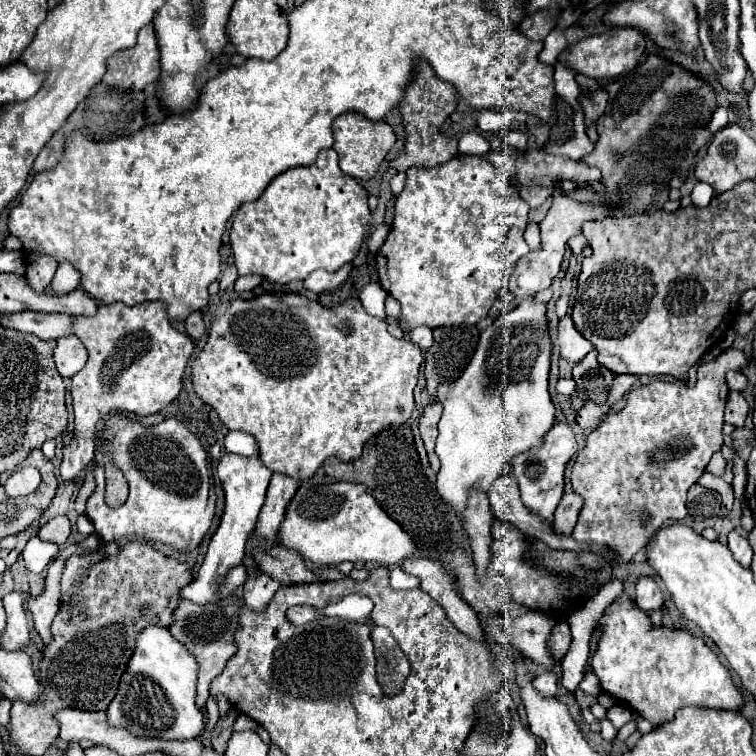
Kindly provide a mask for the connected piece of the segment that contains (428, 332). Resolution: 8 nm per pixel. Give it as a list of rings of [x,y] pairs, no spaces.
[[[428,327],[412,329],[408,335],[410,335],[410,339],[412,339],[418,347],[422,347],[422,349],[428,349],[430,343],[432,343],[432,329],[428,329]]]

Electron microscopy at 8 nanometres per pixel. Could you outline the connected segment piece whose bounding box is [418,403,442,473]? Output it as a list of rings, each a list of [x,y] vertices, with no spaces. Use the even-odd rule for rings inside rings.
[[[430,403],[424,407],[422,411],[422,417],[420,417],[420,423],[418,423],[418,429],[420,429],[420,435],[422,435],[422,441],[424,441],[424,447],[428,451],[428,459],[430,459],[430,465],[432,465],[432,471],[438,473],[440,469],[440,461],[438,461],[438,455],[434,453],[434,441],[436,441],[436,423],[442,415],[442,405],[440,403]]]

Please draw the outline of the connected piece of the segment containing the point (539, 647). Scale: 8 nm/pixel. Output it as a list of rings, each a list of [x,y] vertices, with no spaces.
[[[528,611],[520,619],[508,619],[504,615],[486,615],[480,617],[480,627],[488,631],[490,641],[500,641],[500,633],[506,636],[506,643],[520,649],[528,659],[534,659],[544,669],[556,669],[556,663],[546,647],[546,639],[554,627],[554,619],[546,615],[536,615]]]

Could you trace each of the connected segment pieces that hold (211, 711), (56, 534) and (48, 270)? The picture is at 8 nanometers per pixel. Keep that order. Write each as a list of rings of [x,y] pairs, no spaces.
[[[214,695],[208,697],[208,701],[206,701],[206,711],[208,711],[208,717],[210,717],[210,721],[208,721],[208,725],[206,725],[206,733],[210,733],[210,729],[212,729],[214,723],[218,721],[218,701],[214,699]]]
[[[60,515],[60,517],[50,519],[46,525],[42,525],[38,529],[38,537],[42,541],[64,545],[68,541],[68,537],[70,537],[70,521],[68,521],[68,517]]]
[[[40,257],[34,263],[30,263],[28,271],[26,271],[26,279],[28,279],[30,287],[36,293],[44,293],[48,287],[46,283],[52,281],[56,267],[58,267],[58,263],[54,263],[54,259],[50,259],[50,257]]]

